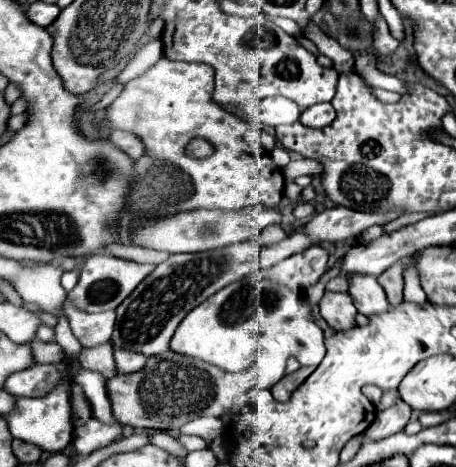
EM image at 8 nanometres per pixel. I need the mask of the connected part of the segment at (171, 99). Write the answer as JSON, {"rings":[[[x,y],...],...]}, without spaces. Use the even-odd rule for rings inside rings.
{"rings":[[[162,55],[162,57],[158,59],[158,63],[154,63],[144,75],[128,81],[128,83],[124,85],[121,94],[118,95],[118,99],[108,107],[108,123],[110,123],[110,127],[112,127],[112,129],[122,129],[122,131],[136,133],[136,135],[144,141],[144,145],[146,145],[146,155],[136,161],[136,181],[134,181],[132,193],[130,193],[130,205],[132,205],[132,209],[136,209],[138,213],[142,213],[142,215],[146,215],[146,217],[156,217],[156,215],[162,217],[162,215],[170,215],[170,213],[188,211],[188,209],[242,209],[242,207],[256,205],[256,203],[262,203],[262,205],[268,205],[268,207],[276,207],[276,205],[278,205],[278,209],[281,209],[292,204],[287,197],[282,197],[284,183],[274,183],[274,179],[276,179],[274,169],[278,169],[278,167],[274,165],[274,161],[270,159],[270,155],[268,155],[268,153],[256,155],[256,153],[252,153],[252,149],[246,145],[246,141],[244,141],[244,133],[248,131],[248,129],[246,129],[246,121],[240,119],[240,117],[236,117],[236,115],[232,115],[232,113],[228,113],[228,111],[224,111],[222,107],[214,105],[214,103],[212,103],[212,91],[214,91],[214,69],[212,69],[210,65],[206,65],[206,63],[188,63],[188,61],[182,61],[182,63],[180,63],[180,61],[172,61],[172,59],[168,59],[168,57]],[[192,137],[204,137],[206,141],[210,141],[210,143],[216,147],[214,155],[212,155],[212,157],[206,157],[206,159],[192,159],[192,157],[184,155],[184,147],[190,143]]]}

